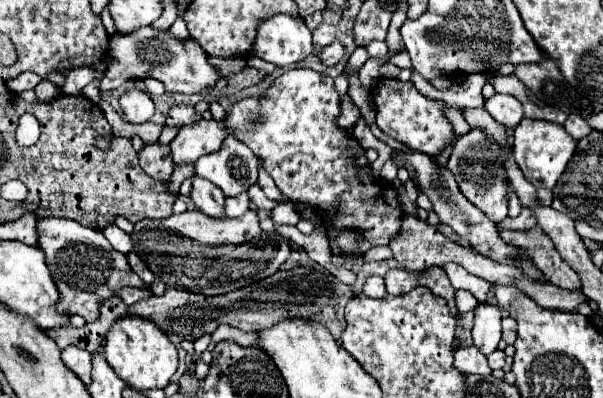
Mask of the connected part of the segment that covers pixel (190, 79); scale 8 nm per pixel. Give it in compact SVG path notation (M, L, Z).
M141 27L141 31L133 31L133 35L121 35L115 33L111 37L111 51L113 65L107 67L107 75L101 81L101 91L117 89L127 79L139 77L155 77L163 81L165 89L171 93L199 93L203 87L215 85L219 79L219 73L213 65L209 65L205 51L201 51L199 43L195 39L187 39L185 45L171 37L167 31L153 31L153 27Z

